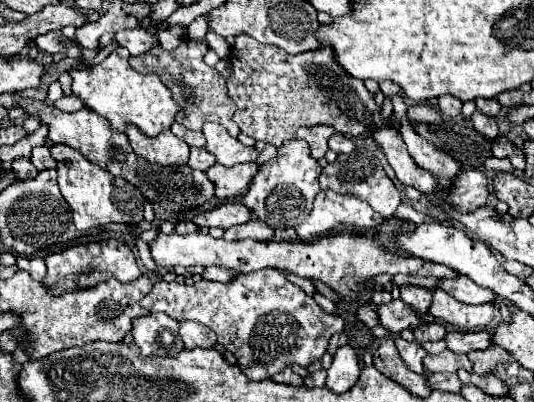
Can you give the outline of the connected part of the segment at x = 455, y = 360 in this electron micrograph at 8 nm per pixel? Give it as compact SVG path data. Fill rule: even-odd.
M446 349L440 355L428 355L424 359L424 367L430 373L456 373L462 369L462 355Z

